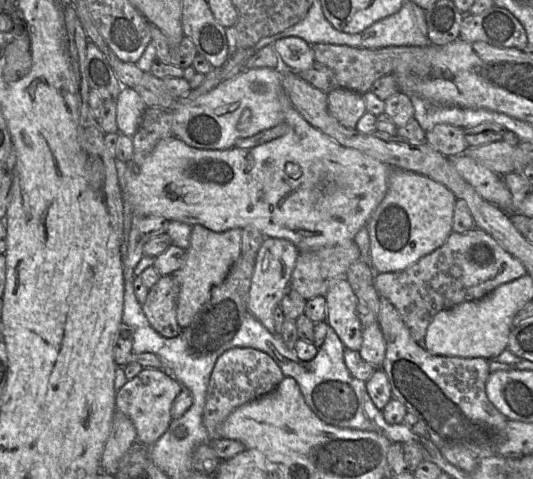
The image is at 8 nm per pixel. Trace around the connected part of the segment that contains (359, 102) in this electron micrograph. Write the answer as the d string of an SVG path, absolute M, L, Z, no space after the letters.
M337 87L327 93L330 113L344 126L356 129L359 119L365 114L363 94L347 88Z

